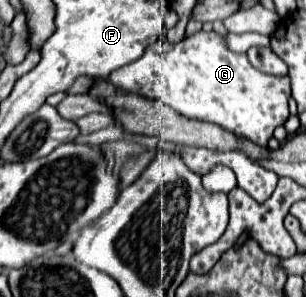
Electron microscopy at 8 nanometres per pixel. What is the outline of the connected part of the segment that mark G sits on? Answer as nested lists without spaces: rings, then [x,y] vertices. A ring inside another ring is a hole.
[[[199,31],[179,43],[169,43],[163,37],[149,45],[137,61],[109,73],[107,81],[143,97],[157,99],[187,117],[217,123],[257,145],[267,145],[273,129],[289,117],[289,77],[261,73],[249,63],[245,53],[229,51],[213,31]]]

